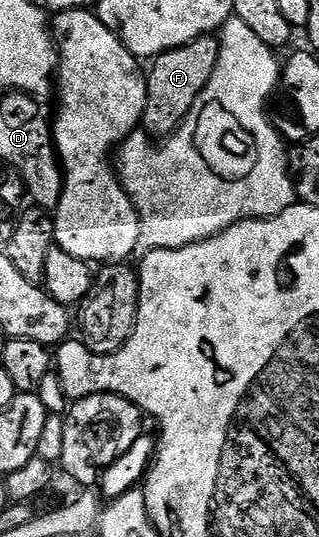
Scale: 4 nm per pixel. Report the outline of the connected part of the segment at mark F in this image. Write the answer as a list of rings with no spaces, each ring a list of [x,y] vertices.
[[[215,36],[198,38],[181,48],[173,48],[169,52],[158,54],[150,63],[151,70],[149,66],[146,71],[147,99],[141,126],[152,139],[170,138],[189,116],[193,104],[203,94],[217,68],[221,45],[220,39],[217,39]]]

